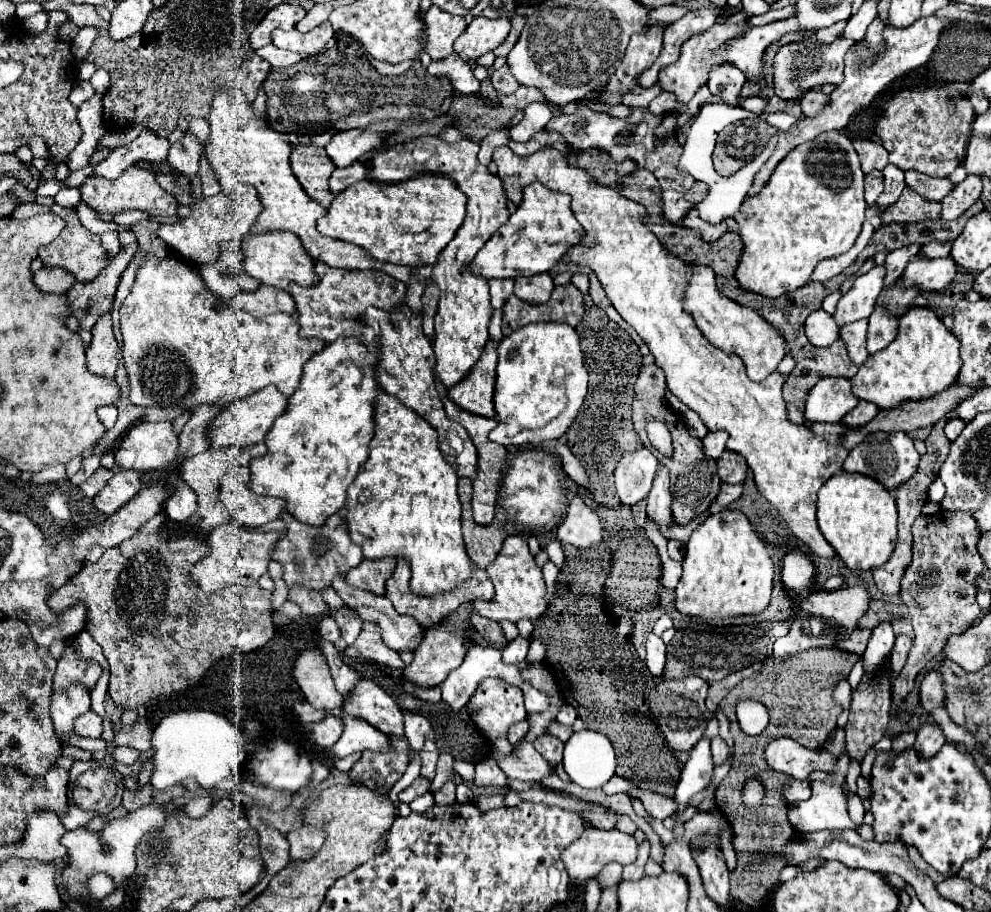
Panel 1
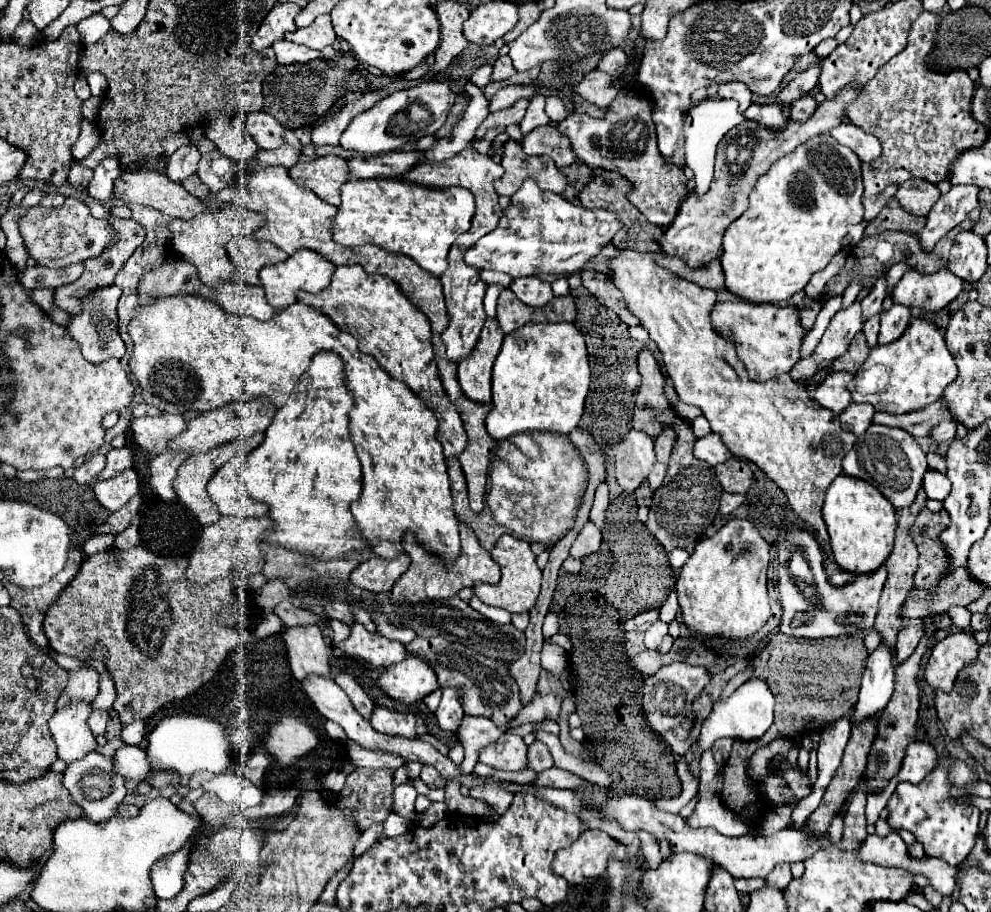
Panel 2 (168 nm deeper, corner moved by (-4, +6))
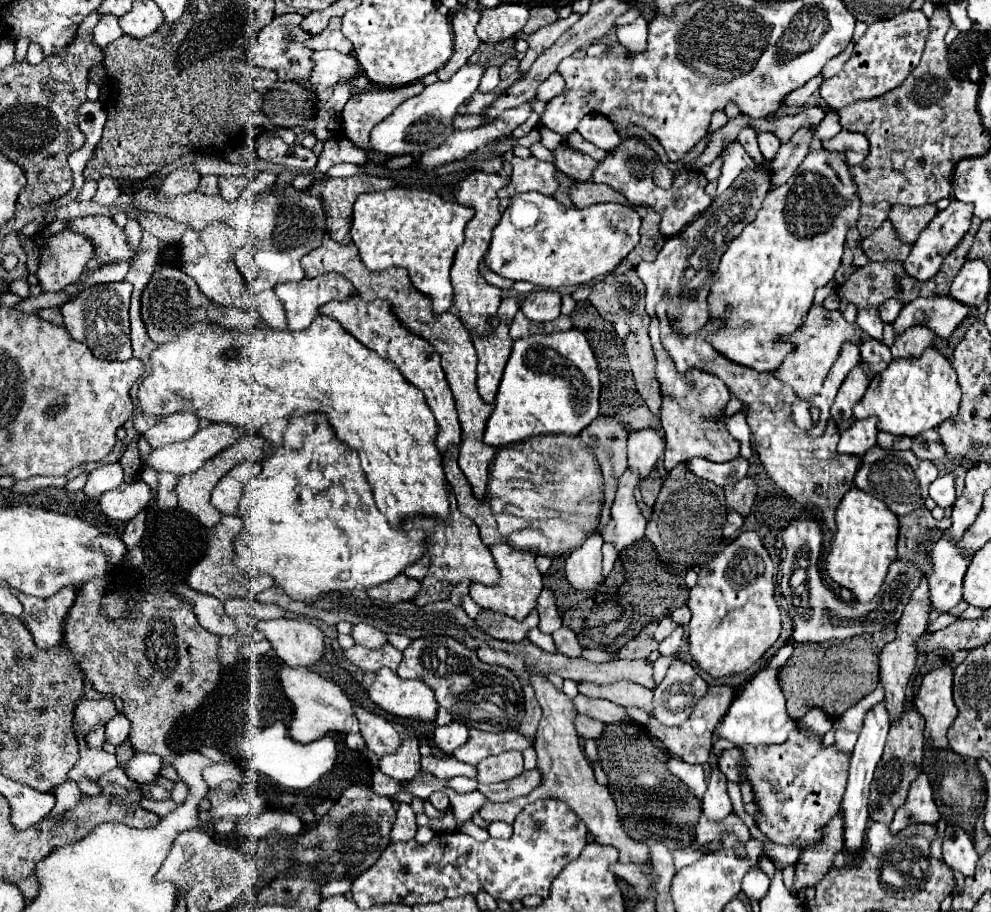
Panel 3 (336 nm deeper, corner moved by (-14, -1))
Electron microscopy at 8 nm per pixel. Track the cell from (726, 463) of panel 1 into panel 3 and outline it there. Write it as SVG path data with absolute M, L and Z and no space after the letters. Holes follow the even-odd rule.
M746 476L744 480L738 480L736 484L728 484L728 488L724 488L726 504L728 504L728 508L736 510L738 514L748 516L750 508L754 504L756 492L758 492L758 486L756 486L754 478Z

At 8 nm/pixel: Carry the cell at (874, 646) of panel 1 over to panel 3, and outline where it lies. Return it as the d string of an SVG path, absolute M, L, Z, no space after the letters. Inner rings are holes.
M878 702L874 708L870 708L866 712L864 726L860 730L858 742L854 746L854 752L850 754L848 786L846 786L846 792L844 792L842 810L844 810L844 840L846 840L844 846L852 856L858 854L862 850L862 846L864 846L864 832L866 832L866 824L868 824L868 788L870 788L870 782L872 782L874 768L882 758L888 728L890 728L890 714L886 710L886 704Z

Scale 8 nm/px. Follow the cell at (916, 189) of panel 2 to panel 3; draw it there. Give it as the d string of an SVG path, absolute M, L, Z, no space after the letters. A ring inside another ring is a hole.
M896 204L890 210L890 220L892 220L900 240L906 244L912 244L912 242L916 242L920 232L928 226L928 222L936 216L936 212L938 212L938 208L934 204L924 204L924 206L916 206L916 208L904 208L904 206Z

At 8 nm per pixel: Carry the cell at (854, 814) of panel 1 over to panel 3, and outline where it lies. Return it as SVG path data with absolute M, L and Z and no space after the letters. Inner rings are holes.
M922 772L912 782L912 788L908 792L908 798L906 798L904 806L896 810L896 816L894 816L892 824L890 824L890 832L900 832L910 822L936 824L938 820L940 820L940 812L938 812L938 806L934 802L932 784L930 784L928 774Z

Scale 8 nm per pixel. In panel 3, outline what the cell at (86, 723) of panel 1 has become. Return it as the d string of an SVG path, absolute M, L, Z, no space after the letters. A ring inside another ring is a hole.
M118 714L114 716L108 724L106 724L106 742L118 746L118 744L124 744L128 740L128 734L130 734L130 722Z

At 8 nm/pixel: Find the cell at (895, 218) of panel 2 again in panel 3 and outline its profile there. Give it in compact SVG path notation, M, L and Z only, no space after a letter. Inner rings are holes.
M886 220L880 228L876 228L876 232L872 232L872 236L860 242L860 248L874 262L884 262L888 258L904 262L912 250L912 244L900 244L900 240L896 240L892 220Z

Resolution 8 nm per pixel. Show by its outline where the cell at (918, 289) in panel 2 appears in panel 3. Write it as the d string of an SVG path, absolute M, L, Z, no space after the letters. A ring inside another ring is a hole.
M932 296L932 298L916 298L912 304L906 304L898 314L894 328L896 334L904 332L912 324L922 324L936 332L942 338L948 338L958 324L968 316L970 308L952 300L952 296Z

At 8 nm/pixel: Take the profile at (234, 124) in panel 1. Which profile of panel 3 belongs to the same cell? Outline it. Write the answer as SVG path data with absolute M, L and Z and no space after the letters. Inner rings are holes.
M328 232L324 234L322 244L308 252L302 260L300 260L306 276L316 276L316 274L324 274L324 272L338 272L344 278L348 278L354 288L360 292L360 296L364 300L372 300L372 298L386 298L392 304L394 314L400 318L400 322L414 334L426 338L436 352L440 352L442 356L442 368L446 372L446 380L452 388L454 400L456 400L456 408L458 408L458 416L460 416L460 424L462 424L462 446L460 446L460 456L458 456L458 464L462 468L462 472L466 474L468 482L472 484L474 496L478 500L486 498L486 484L488 484L488 468L490 462L494 460L496 450L492 450L488 444L484 444L484 428L486 422L494 410L494 404L484 402L478 396L476 390L476 352L474 352L474 344L472 338L468 336L468 330L462 326L462 322L458 320L456 314L452 312L444 312L440 316L436 316L436 312L432 312L432 300L428 300L428 296L424 296L422 292L416 292L416 288L412 288L412 280L408 280L408 272L404 272L402 268L386 268L380 272L372 272L368 270L354 244L338 244L334 242Z

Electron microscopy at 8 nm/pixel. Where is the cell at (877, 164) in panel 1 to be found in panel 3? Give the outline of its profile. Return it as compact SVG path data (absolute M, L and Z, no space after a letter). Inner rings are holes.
M850 130L838 132L834 138L822 142L826 150L830 152L844 152L848 158L848 164L862 164L868 156L868 138L864 134L856 134Z

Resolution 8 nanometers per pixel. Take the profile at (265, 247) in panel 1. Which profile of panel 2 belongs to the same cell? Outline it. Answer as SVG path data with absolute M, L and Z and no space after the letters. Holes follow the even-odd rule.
M298 251L294 257L290 257L284 263L278 265L270 265L266 269L260 271L260 283L262 289L266 293L266 299L272 307L276 309L284 309L292 303L296 303L296 293L298 291L308 291L308 293L318 293L322 289L326 289L330 285L332 273L334 273L334 263L330 263L324 257L318 257L318 253L310 253L310 251Z

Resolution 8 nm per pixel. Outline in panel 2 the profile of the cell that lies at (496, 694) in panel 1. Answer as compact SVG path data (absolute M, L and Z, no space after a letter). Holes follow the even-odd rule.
M414 637L404 647L410 655L422 657L434 669L440 689L446 689L446 687L460 689L460 701L462 701L462 709L466 715L488 717L496 725L504 725L510 719L514 719L518 711L522 709L516 681L506 673L506 667L502 667L502 663L494 661L492 657L486 657L460 643L448 643L444 637L430 637L430 639ZM486 703L502 703L502 705L490 707Z

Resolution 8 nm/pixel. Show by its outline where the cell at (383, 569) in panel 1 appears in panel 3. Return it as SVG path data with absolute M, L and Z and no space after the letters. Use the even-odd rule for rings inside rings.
M406 574L394 576L394 580L388 580L384 584L378 584L376 588L368 588L368 596L376 600L384 600L388 604L400 602L400 600L412 600L416 592L420 590L420 582L414 578L408 578Z

